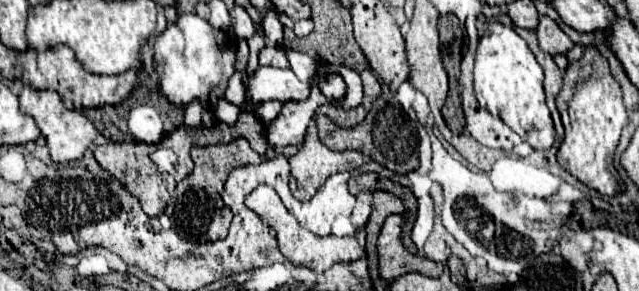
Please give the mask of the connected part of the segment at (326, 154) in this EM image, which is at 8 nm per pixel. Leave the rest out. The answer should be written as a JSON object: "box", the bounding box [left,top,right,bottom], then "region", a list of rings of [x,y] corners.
{"box":[288,119,362,201],"region":[[[312,119],[308,123],[308,131],[306,131],[306,139],[304,145],[300,147],[300,151],[288,159],[290,161],[290,191],[298,201],[308,201],[316,195],[318,187],[332,175],[332,173],[340,173],[340,171],[352,171],[358,169],[362,165],[362,153],[358,151],[332,151],[326,145],[320,143],[318,133],[316,133],[316,121]]]}

